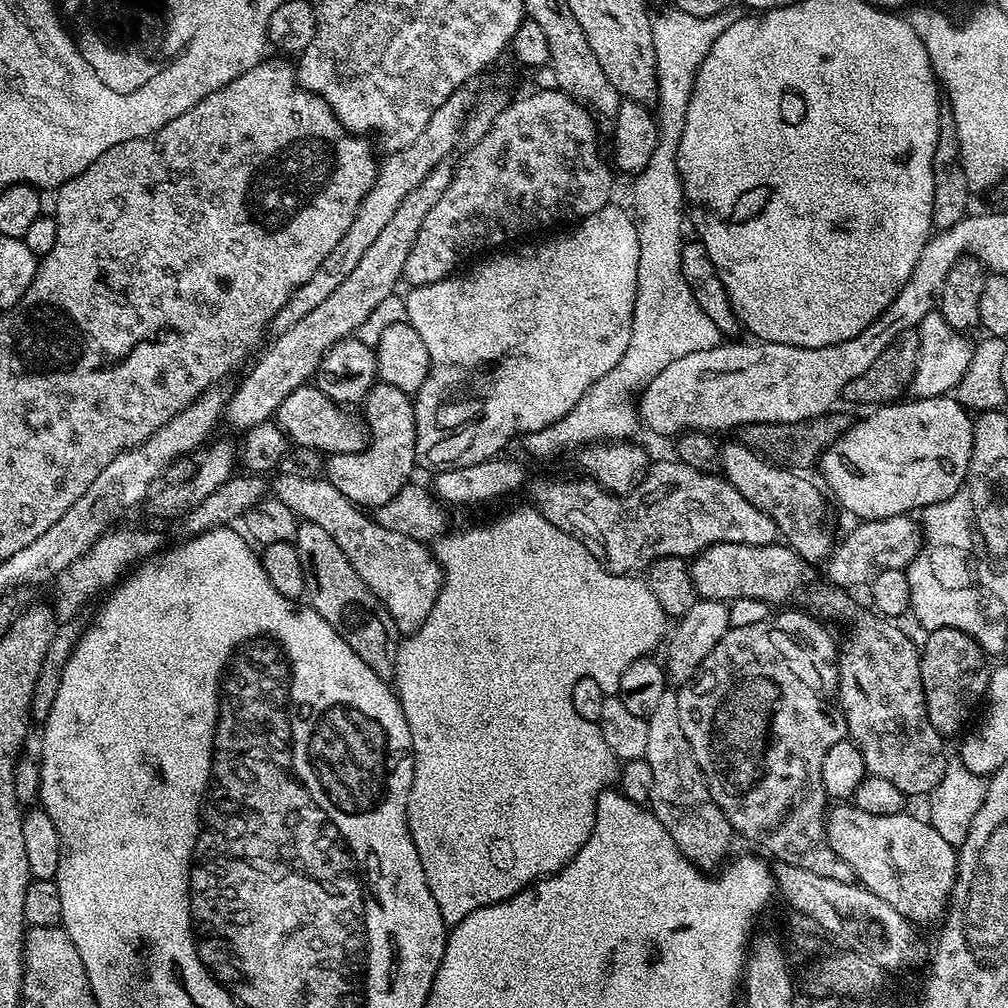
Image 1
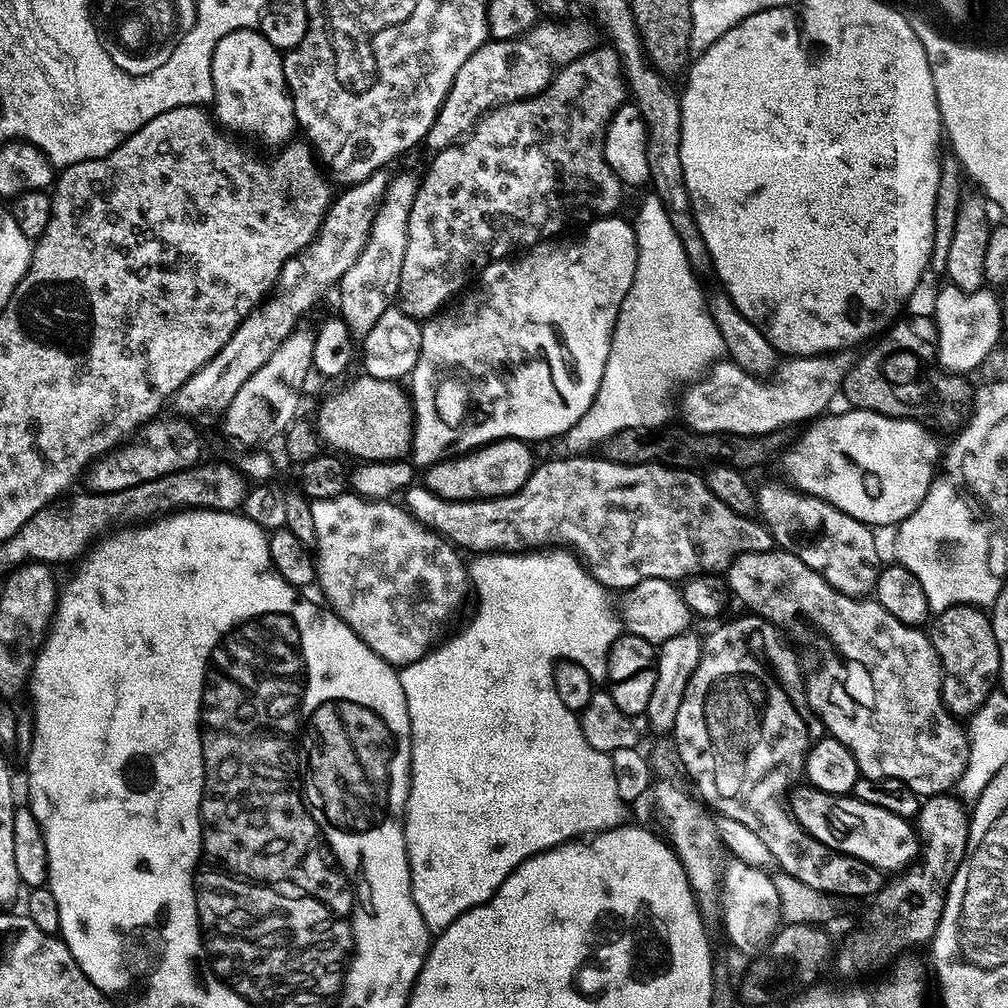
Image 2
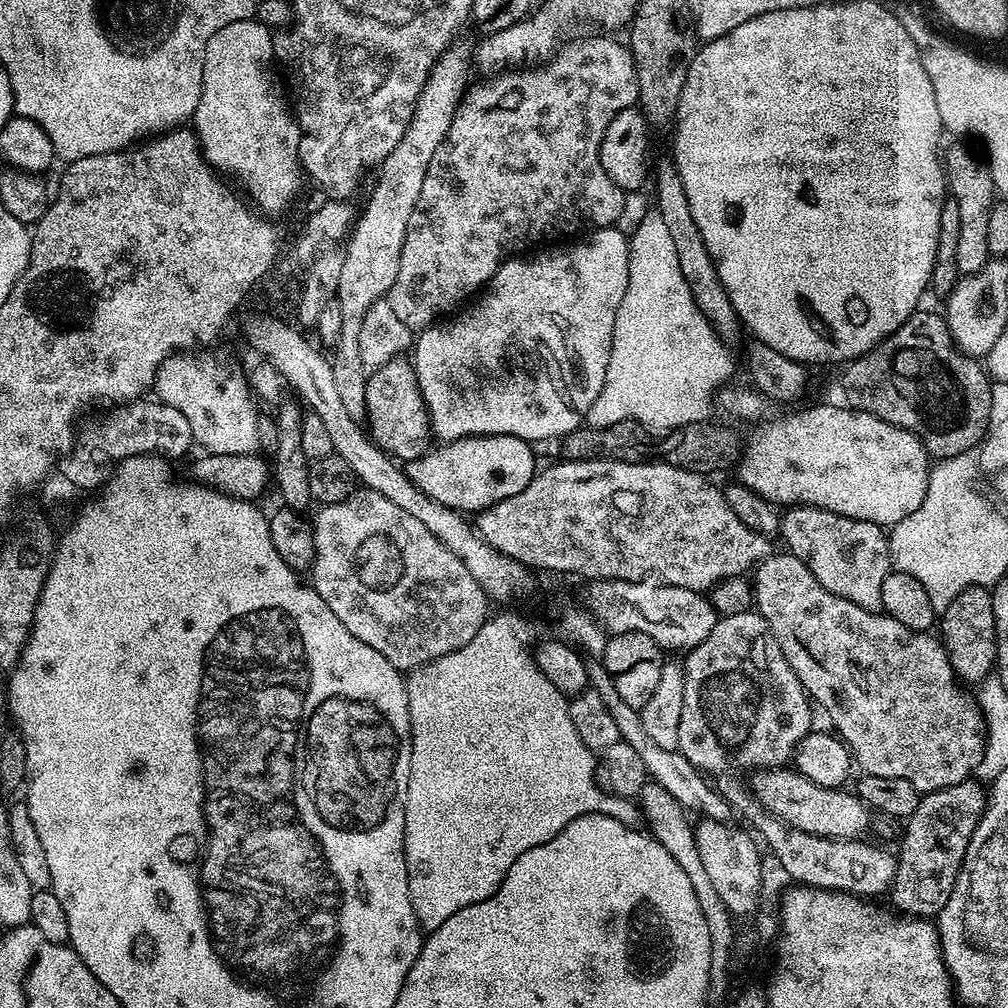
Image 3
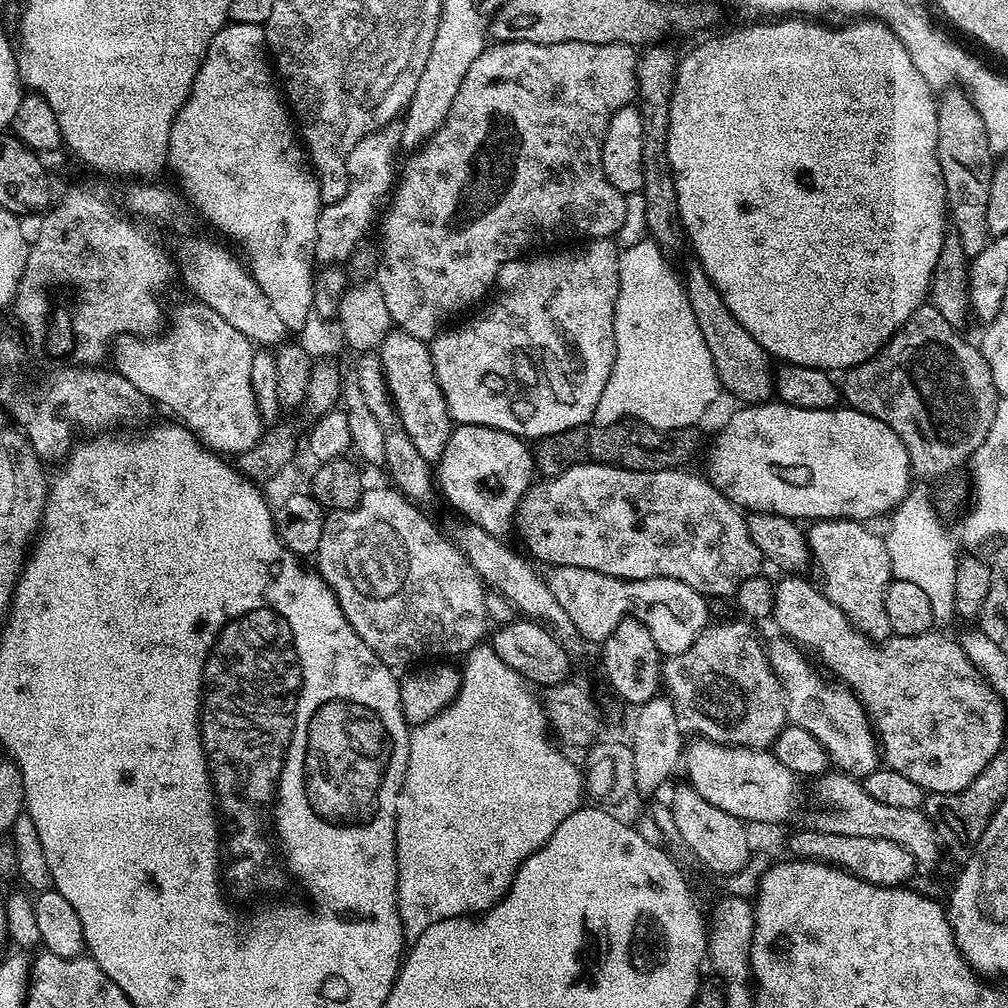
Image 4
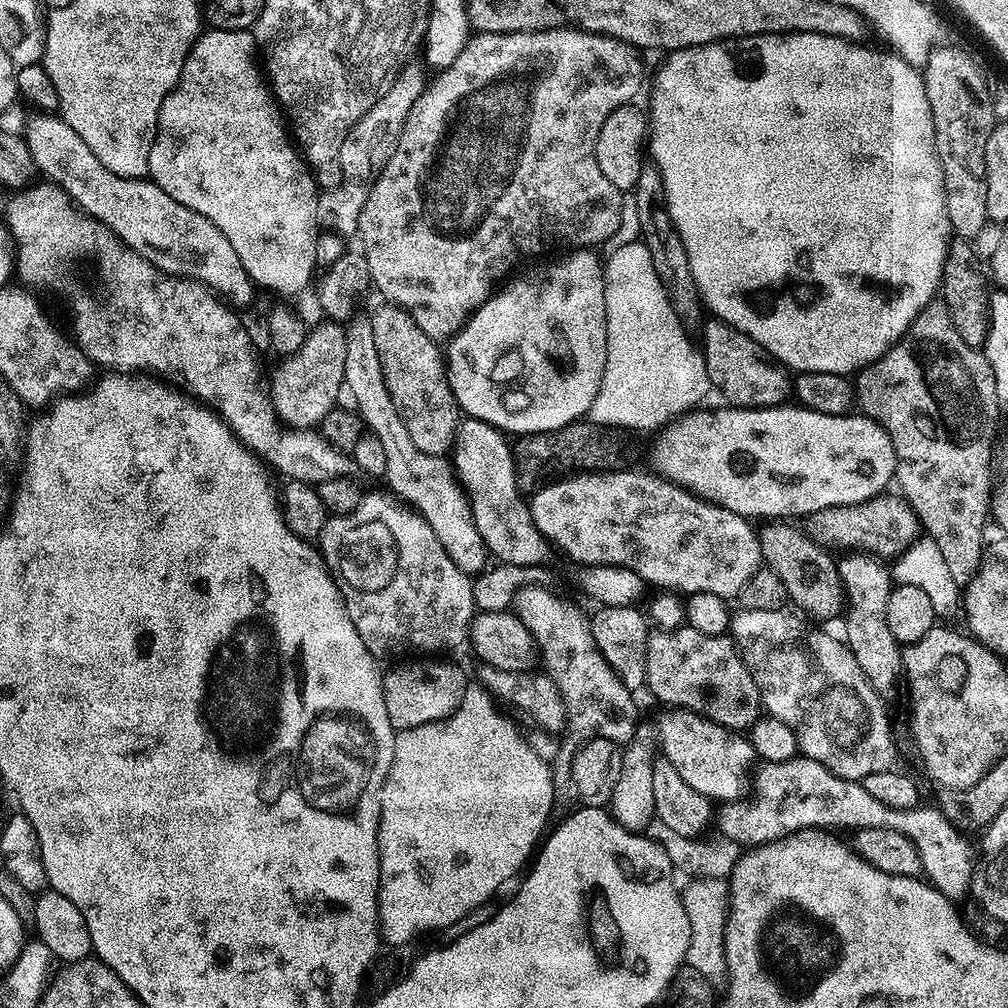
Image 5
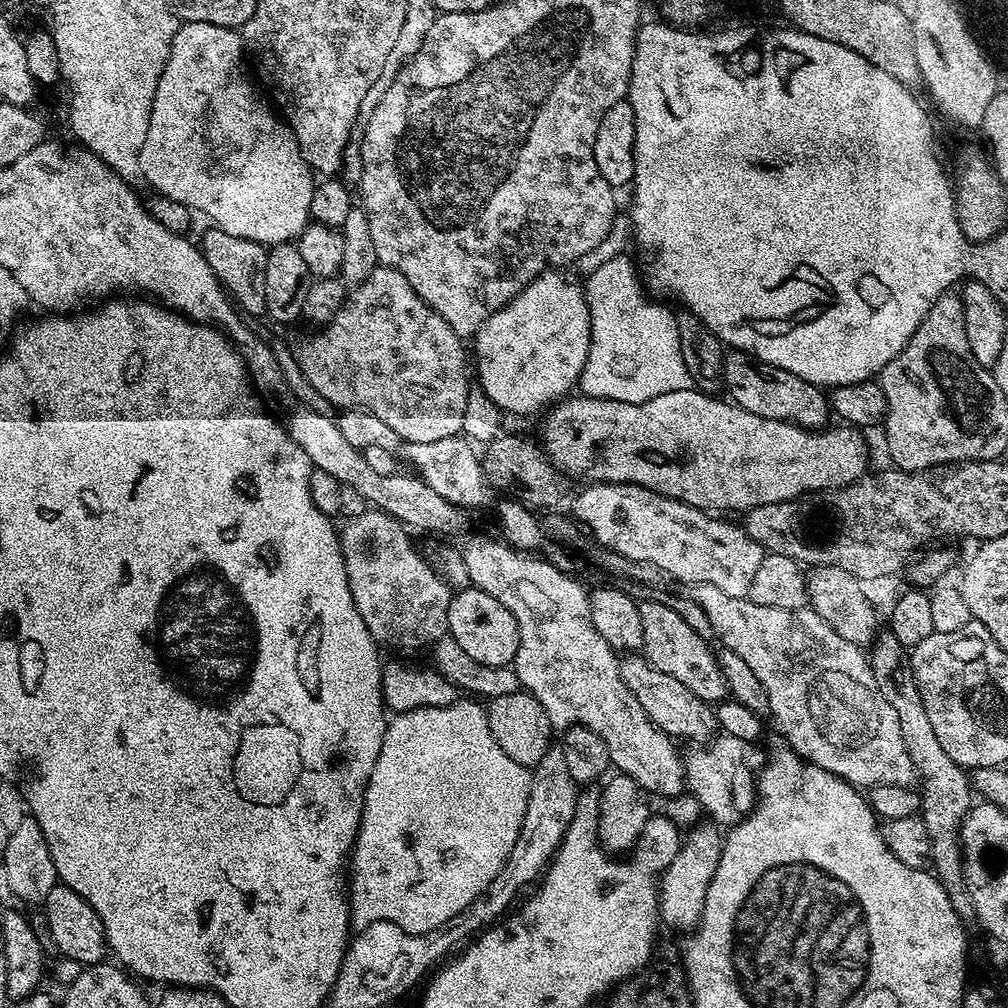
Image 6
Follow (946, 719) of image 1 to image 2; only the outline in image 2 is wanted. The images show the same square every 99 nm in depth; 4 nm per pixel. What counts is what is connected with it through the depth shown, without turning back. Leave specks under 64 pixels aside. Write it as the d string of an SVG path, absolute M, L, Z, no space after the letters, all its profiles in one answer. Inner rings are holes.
M956 604L944 612L935 613L931 624L930 639L940 659L942 673L940 695L944 697L944 706L953 716L967 718L983 706L986 698L997 687L1000 678L1000 655L998 654L998 642L994 638L992 629L992 617L983 607L975 604Z

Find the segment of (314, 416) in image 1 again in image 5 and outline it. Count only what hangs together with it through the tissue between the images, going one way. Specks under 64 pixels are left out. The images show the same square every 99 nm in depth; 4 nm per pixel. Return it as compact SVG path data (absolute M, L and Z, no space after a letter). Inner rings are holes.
M391 302L383 306L385 308L371 313L374 346L378 348L395 415L406 426L410 439L422 454L444 456L451 453L462 413L448 381L445 353L441 345L414 322L407 308L398 308Z

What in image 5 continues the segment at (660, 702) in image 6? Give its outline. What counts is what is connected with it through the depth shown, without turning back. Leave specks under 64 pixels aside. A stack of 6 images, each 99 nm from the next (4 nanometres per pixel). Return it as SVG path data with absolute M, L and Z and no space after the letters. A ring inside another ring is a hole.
M669 707L656 720L656 732L660 735L660 748L663 759L678 770L686 786L694 786L698 794L707 796L713 802L741 799L744 788L744 775L757 754L752 749L747 735L731 728L724 728L718 722L689 712L686 708Z

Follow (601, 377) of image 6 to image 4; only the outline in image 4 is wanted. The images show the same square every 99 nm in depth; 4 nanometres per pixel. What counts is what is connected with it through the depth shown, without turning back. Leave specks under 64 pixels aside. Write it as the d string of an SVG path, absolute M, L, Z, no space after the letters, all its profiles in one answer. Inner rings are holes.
M645 238L634 242L634 246L623 249L618 255L618 298L614 306L614 338L616 339L616 357L614 366L610 370L610 378L606 382L606 390L602 390L602 398L598 398L596 415L594 417L597 424L613 424L625 418L641 420L650 426L660 429L667 434L677 428L691 428L699 425L700 419L704 416L704 411L722 396L720 379L714 370L714 358L710 358L710 349L706 346L706 338L702 338L702 330L698 330L698 318L694 318L694 310L688 301L688 293L684 291L681 277L676 277L676 272L671 268L669 257L651 238Z

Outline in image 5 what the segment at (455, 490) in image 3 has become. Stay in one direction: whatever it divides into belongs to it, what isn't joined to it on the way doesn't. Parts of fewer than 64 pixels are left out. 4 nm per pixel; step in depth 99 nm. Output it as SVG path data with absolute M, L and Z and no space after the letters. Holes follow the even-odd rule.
M472 417L463 419L456 429L453 444L453 469L468 495L472 517L489 553L503 564L545 565L549 563L552 545L538 530L531 505L517 486L511 445L506 440L507 437L490 423Z

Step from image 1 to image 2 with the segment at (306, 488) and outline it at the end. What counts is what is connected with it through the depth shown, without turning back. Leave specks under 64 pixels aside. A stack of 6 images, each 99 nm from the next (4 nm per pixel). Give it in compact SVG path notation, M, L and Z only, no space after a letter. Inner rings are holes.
M341 494L334 498L311 501L310 514L314 514L314 532L316 534L314 546L316 580L318 585L320 584L321 590L324 591L325 598L329 600L327 603L330 605L331 611L342 617L364 639L366 646L370 646L370 650L374 650L374 654L378 654L388 664L403 666L410 662L418 662L418 658L427 654L441 639L440 631L443 630L444 623L455 614L456 607L464 600L464 595L469 595L470 577L465 561L460 561L461 553L455 547L452 547L443 536L437 536L436 533L413 519L399 503L396 503L397 505L392 503L394 502L389 502L387 499L364 499L357 494Z

